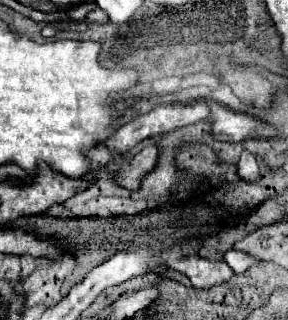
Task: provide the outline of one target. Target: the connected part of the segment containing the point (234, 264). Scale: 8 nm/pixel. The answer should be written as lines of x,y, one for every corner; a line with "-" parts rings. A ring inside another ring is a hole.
234,249
224,251
224,253
222,253
222,261
226,261
228,267
230,267
234,273
242,273
246,267
258,263
256,257
250,257
250,255
246,255
246,253
242,253
242,251
234,251

